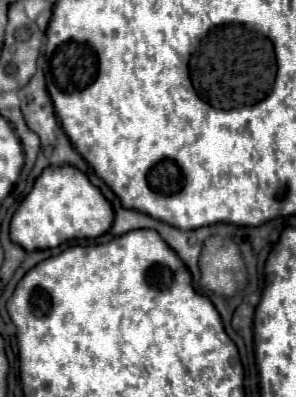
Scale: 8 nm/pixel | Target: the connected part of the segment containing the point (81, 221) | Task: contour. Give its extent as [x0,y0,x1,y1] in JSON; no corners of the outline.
[10,165,114,251]

